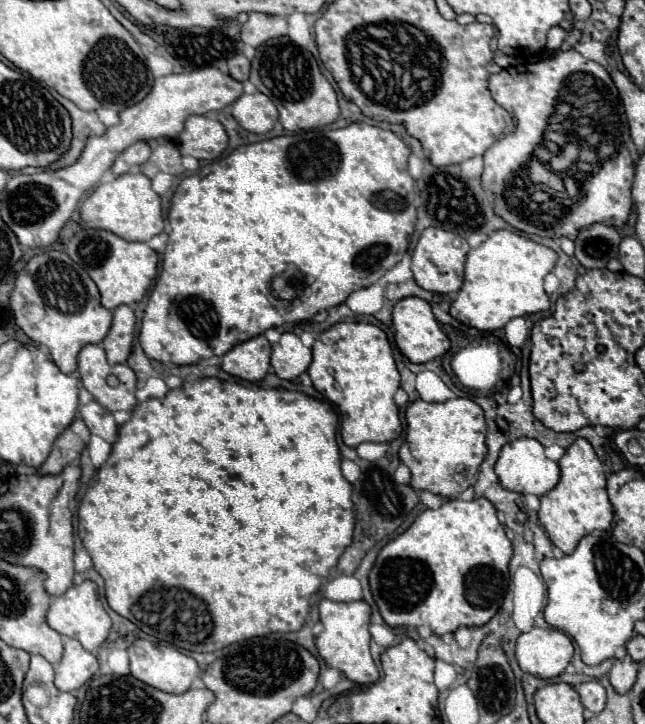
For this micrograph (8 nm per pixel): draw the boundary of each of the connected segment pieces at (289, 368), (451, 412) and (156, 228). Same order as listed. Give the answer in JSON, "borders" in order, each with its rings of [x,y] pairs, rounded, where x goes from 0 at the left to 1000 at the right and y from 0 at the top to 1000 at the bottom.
{"borders":[[[[440,459],[431,475],[422,478],[422,508],[431,522],[456,525],[478,511],[484,500],[484,486],[474,481],[465,467],[453,459]]],[[[704,550],[682,558],[642,552],[629,564],[633,599],[620,616],[620,635],[639,652],[639,674],[667,677],[698,691],[716,682],[753,630],[753,583],[747,564],[729,550]]],[[[198,238],[174,251],[149,257],[149,262],[130,273],[124,285],[124,301],[136,315],[161,315],[198,334],[229,334],[236,326],[254,318],[248,271],[236,262],[233,246],[220,238]]]]}

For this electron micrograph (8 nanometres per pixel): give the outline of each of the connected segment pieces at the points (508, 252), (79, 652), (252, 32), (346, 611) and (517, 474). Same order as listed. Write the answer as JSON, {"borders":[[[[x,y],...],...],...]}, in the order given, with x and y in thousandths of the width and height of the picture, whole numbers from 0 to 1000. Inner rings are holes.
{"borders":[[[[769,318],[753,334],[726,348],[719,395],[701,417],[698,434],[738,456],[763,459],[781,453],[800,436],[850,428],[853,414],[843,403],[843,381],[859,370],[862,359],[862,348],[850,340],[791,318]]],[[[96,878],[96,887],[99,902],[87,920],[87,948],[93,953],[115,956],[152,928],[152,912],[143,901],[130,898],[121,884]]],[[[388,17],[384,30],[375,36],[375,58],[384,64],[403,64],[419,52],[443,50],[447,47],[447,30],[434,22],[419,19],[400,19]]],[[[496,829],[496,859],[502,865],[502,873],[490,881],[490,895],[496,906],[505,912],[509,920],[524,923],[536,936],[555,942],[555,945],[577,945],[589,936],[586,923],[574,906],[574,848],[577,840],[564,829],[555,831],[515,831],[515,829]]],[[[803,605],[803,608],[794,608],[794,610],[781,613],[781,619],[775,624],[775,633],[769,638],[769,655],[775,660],[775,669],[781,669],[781,674],[788,674],[794,680],[831,682],[831,685],[847,682],[868,663],[865,641],[859,635],[847,633],[843,616],[828,605]]]]}

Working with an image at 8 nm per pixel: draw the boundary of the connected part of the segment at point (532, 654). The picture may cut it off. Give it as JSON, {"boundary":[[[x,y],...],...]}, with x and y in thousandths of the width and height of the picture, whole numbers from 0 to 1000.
{"boundary":[[[825,867],[803,878],[800,912],[809,928],[853,939],[868,934],[890,903],[887,884],[862,867]]]}

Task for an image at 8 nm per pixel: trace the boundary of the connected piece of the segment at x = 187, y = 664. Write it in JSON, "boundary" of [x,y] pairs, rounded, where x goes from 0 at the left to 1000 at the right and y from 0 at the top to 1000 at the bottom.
{"boundary":[[[214,881],[198,895],[198,903],[202,903],[205,934],[211,934],[214,939],[220,939],[245,953],[264,956],[264,959],[282,959],[282,956],[295,953],[298,939],[310,931],[310,923],[301,909],[282,903],[279,898],[273,898],[270,892],[260,892],[254,887],[233,887],[233,884]]]}

